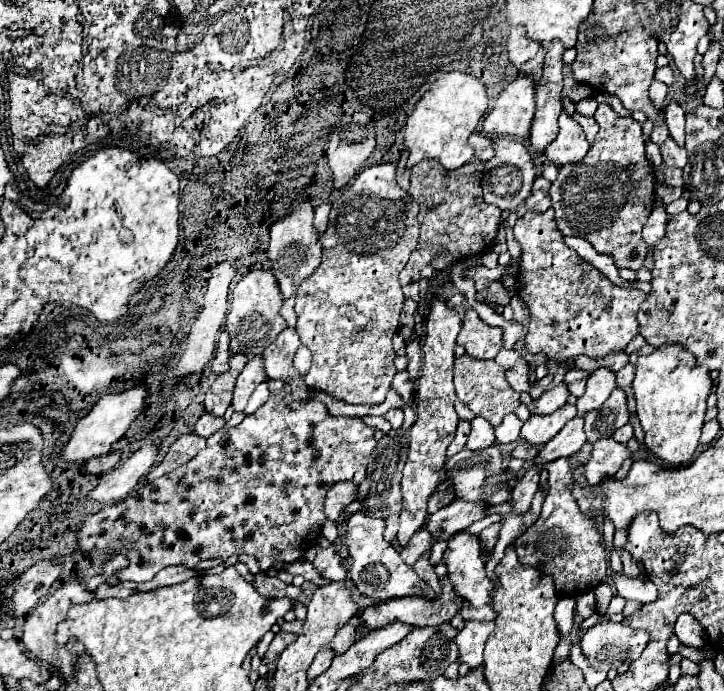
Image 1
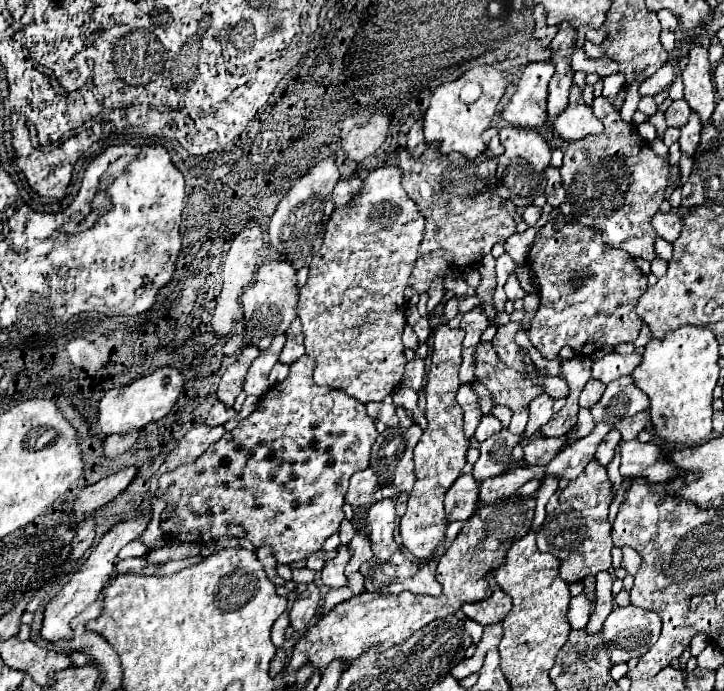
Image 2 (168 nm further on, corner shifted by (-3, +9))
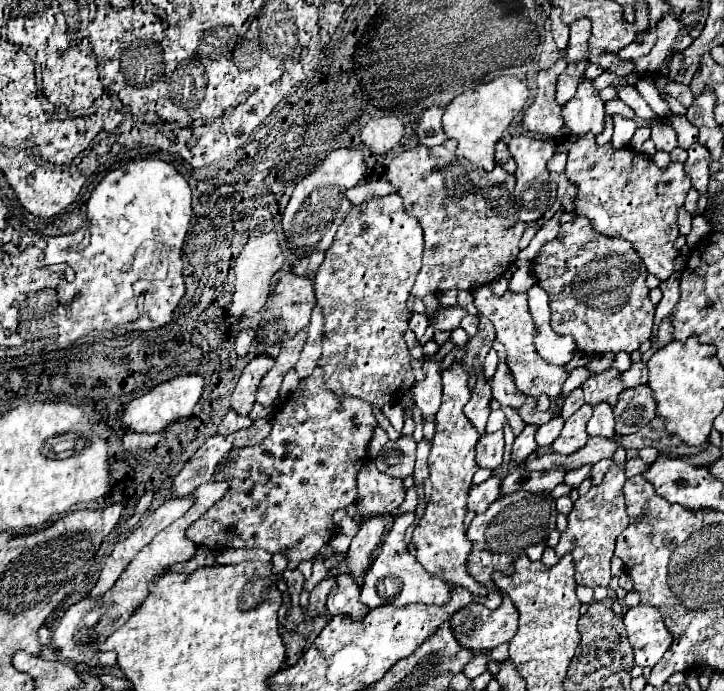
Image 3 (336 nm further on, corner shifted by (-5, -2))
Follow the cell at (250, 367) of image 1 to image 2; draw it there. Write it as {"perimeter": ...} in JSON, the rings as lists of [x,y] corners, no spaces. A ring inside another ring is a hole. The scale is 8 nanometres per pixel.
{"perimeter":[[[278,335],[276,341],[272,341],[272,345],[252,361],[252,365],[246,373],[246,379],[244,379],[244,393],[246,395],[260,397],[268,391],[268,387],[270,387],[268,373],[278,363],[278,353],[280,353],[282,345],[284,345],[284,335]]]}

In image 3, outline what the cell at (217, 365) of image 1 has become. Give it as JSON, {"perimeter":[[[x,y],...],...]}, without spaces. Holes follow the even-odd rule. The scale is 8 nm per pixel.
{"perimeter":[[[252,328],[240,330],[240,332],[236,334],[235,350],[238,356],[243,357],[248,353],[252,340],[254,340],[254,330],[252,330]]]}

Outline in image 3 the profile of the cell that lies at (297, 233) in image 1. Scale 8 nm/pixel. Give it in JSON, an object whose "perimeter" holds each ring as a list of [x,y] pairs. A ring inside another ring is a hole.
{"perimeter":[[[338,148],[332,150],[312,174],[302,178],[292,198],[282,214],[282,228],[286,234],[286,244],[296,258],[310,256],[316,250],[328,250],[338,226],[344,222],[346,214],[352,210],[352,202],[346,200],[346,190],[354,188],[360,180],[366,178],[366,162],[362,150]]]}

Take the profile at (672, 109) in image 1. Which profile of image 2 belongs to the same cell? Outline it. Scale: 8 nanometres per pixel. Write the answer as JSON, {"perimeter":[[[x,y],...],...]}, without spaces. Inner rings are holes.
{"perimeter":[[[690,113],[688,117],[688,123],[680,129],[680,147],[684,153],[688,153],[690,157],[694,155],[696,147],[698,147],[698,139],[700,139],[700,129],[702,129],[702,123],[700,123],[700,117],[698,113]]]}

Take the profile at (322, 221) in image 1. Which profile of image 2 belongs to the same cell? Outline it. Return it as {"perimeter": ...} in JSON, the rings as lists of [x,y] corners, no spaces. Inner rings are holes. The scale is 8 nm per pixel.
{"perimeter":[[[358,177],[338,181],[338,183],[336,183],[336,187],[334,187],[334,191],[332,191],[334,207],[336,207],[336,209],[338,209],[338,207],[344,207],[344,205],[350,201],[350,197],[354,197],[354,195],[358,193],[360,185],[362,185],[362,181],[360,181]]]}

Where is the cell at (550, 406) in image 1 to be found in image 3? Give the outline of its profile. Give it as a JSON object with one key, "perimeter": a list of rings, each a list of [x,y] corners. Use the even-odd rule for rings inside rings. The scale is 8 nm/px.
{"perimeter":[[[526,426],[524,432],[514,440],[514,446],[512,446],[512,462],[514,464],[524,464],[524,460],[538,448],[536,440],[534,440],[534,434],[536,434],[538,426]]]}

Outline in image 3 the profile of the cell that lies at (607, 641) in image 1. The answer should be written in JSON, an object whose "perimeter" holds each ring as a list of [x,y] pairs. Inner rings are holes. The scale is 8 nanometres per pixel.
{"perimeter":[[[638,604],[630,608],[624,616],[624,626],[634,648],[634,664],[638,666],[654,666],[672,646],[672,634],[654,606]]]}

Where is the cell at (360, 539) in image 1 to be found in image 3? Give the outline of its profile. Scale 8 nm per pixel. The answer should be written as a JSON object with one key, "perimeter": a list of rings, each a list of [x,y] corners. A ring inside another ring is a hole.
{"perimeter":[[[404,514],[398,516],[394,520],[392,530],[386,534],[382,550],[378,554],[378,558],[374,560],[374,564],[370,566],[370,570],[364,576],[364,584],[362,584],[362,592],[360,592],[360,602],[366,604],[368,608],[376,608],[382,604],[392,604],[392,606],[406,606],[412,602],[422,602],[422,604],[446,604],[450,600],[450,590],[452,586],[442,580],[440,576],[432,576],[428,574],[420,562],[408,552],[408,544],[404,542],[404,534],[408,530],[408,526],[416,520],[416,514]]]}

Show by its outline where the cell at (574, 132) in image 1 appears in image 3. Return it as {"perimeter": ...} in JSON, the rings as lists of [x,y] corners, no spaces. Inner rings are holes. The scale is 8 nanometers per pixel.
{"perimeter":[[[584,80],[578,86],[576,96],[564,104],[562,114],[566,128],[578,138],[588,132],[600,134],[604,130],[604,100],[592,86],[592,80]]]}

